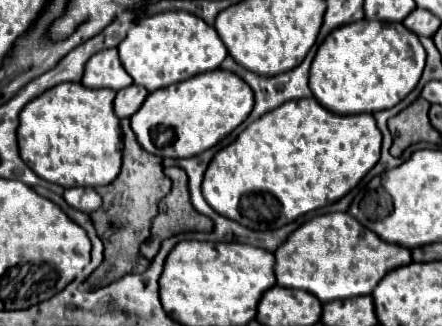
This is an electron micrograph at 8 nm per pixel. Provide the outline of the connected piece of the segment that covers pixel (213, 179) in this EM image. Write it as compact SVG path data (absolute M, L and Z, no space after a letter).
M315 99L283 103L251 123L235 143L221 149L209 163L203 179L205 201L223 217L253 231L279 229L297 217L321 209L347 195L381 157L381 131L373 115L335 115Z

